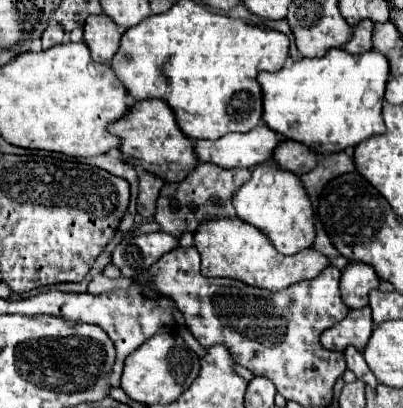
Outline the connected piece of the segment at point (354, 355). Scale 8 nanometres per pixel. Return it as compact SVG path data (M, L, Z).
M348 347L344 353L346 353L348 369L356 375L356 379L362 379L370 389L374 389L374 387L378 385L378 381L376 381L376 377L372 375L372 371L368 369L368 365L366 365L366 361L364 361L362 353L360 353L360 351L356 351L354 347Z

